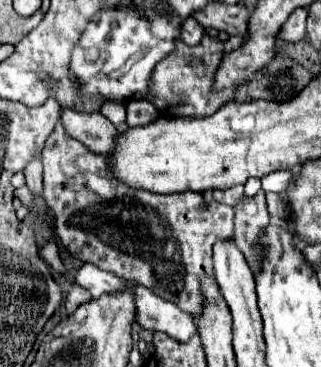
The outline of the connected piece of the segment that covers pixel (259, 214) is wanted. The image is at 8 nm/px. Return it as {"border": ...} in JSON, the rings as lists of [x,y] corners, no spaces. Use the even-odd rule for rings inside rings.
{"border":[[[259,190],[253,198],[243,196],[235,206],[235,244],[245,254],[247,262],[259,262],[255,260],[253,250],[257,248],[253,244],[255,244],[255,238],[269,222],[271,218],[267,212],[263,190]]]}

